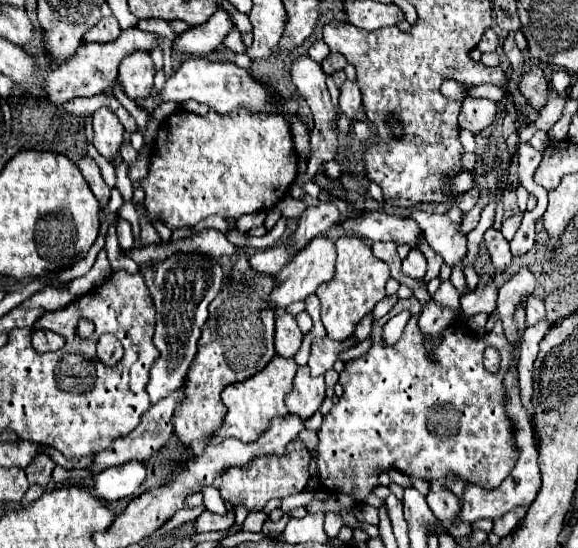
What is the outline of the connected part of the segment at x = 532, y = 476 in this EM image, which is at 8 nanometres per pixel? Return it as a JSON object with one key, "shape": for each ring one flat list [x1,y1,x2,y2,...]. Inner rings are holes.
{"shape":[[517,303,515,313,513,313,513,321,517,325,519,331,519,341,511,343,511,365,505,371,505,379,503,379,503,387,505,387,505,413,509,415,511,423,513,423,513,437,515,437,515,445,519,451,519,459,513,467,513,471,507,475,507,479,495,487,495,489,483,489,479,485,471,485,465,483,465,491,463,491,463,499,461,499,461,509,459,515,455,517,455,523,473,523,479,519,497,519,503,513,511,511,517,505,531,505,531,501,535,499,539,487,541,487,541,475,539,475,539,463,537,463,537,447,535,447,535,435,527,417,527,409,521,403,521,395,519,395,519,373,517,373,517,361,519,361,519,347,521,347,521,337,525,333,525,309,523,303]]}

